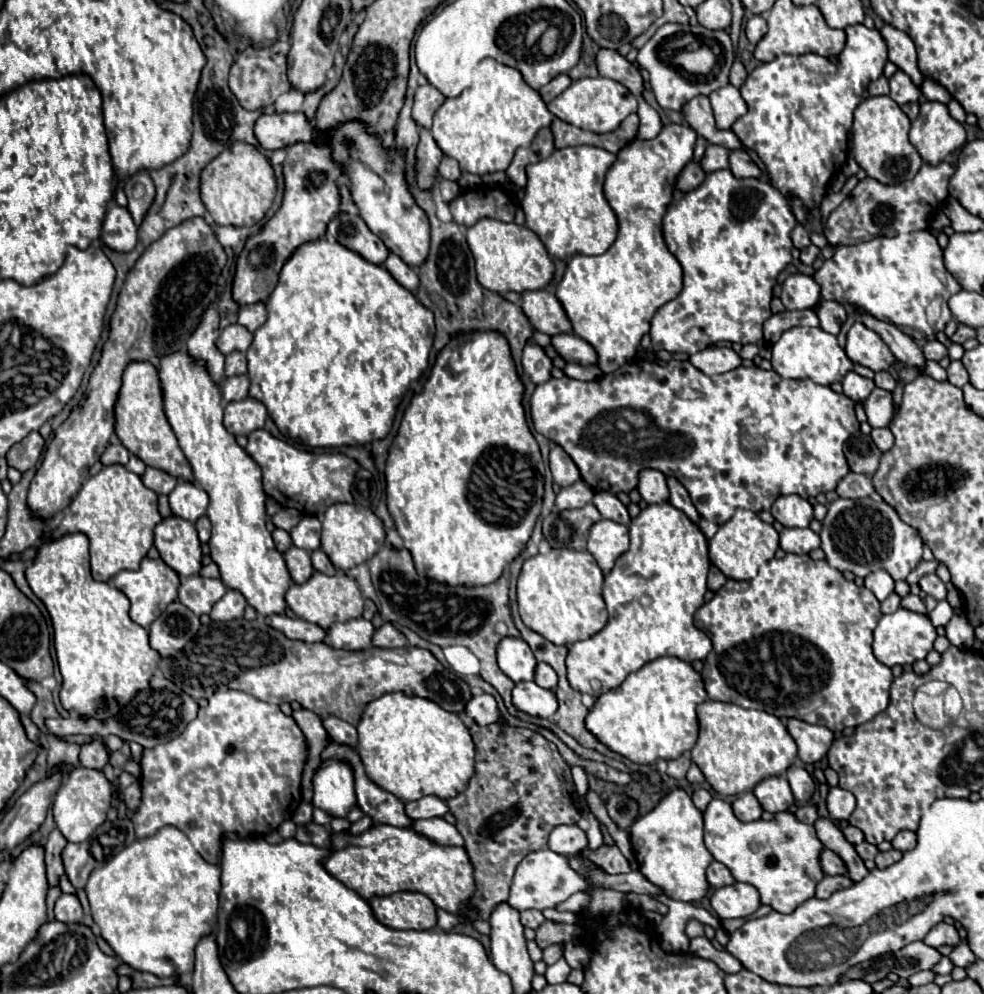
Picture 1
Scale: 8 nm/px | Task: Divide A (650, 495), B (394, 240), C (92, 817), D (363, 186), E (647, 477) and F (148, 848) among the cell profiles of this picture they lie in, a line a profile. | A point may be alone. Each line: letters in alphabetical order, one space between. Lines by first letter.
A E
B D
C
F

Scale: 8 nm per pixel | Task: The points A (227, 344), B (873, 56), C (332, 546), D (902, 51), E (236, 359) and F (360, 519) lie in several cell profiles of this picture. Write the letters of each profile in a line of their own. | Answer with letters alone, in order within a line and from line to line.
A
B
C F
D
E

